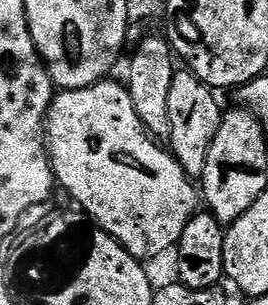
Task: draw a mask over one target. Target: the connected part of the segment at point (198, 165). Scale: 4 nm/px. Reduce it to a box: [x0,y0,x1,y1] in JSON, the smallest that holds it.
[167,69,223,180]

